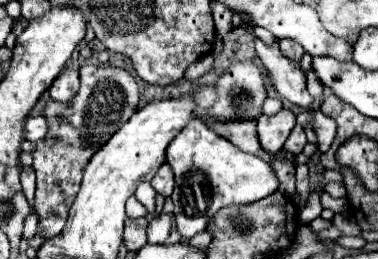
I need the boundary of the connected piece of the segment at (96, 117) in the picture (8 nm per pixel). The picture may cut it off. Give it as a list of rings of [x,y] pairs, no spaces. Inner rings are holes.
[[[80,66],[80,90],[70,104],[48,102],[44,118],[48,120],[48,136],[36,144],[34,170],[36,170],[36,212],[38,212],[38,234],[52,238],[62,232],[68,210],[76,198],[82,170],[92,154],[108,142],[108,138],[120,130],[120,126],[136,112],[140,88],[136,78],[122,68],[112,66]]]

